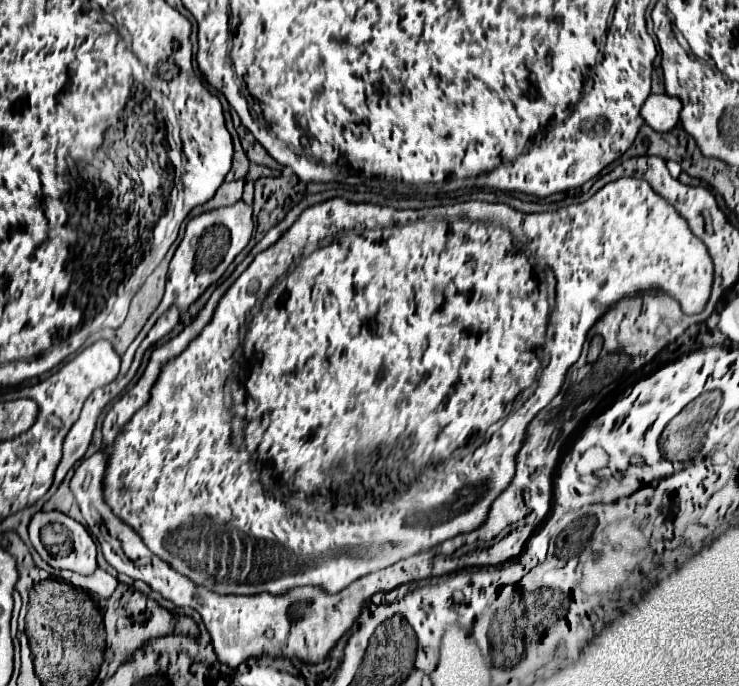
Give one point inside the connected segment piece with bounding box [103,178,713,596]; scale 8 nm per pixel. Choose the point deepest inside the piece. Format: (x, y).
(299, 517)

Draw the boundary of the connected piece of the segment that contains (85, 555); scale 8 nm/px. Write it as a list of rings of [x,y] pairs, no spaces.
[[[35,512],[29,522],[29,538],[33,548],[39,552],[39,556],[53,568],[65,568],[79,574],[93,574],[97,568],[95,560],[95,546],[93,538],[87,532],[85,526],[75,522],[73,518],[65,516],[63,512]]]

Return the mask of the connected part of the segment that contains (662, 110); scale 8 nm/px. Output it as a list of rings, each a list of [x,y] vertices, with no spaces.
[[[653,94],[645,100],[641,108],[641,116],[647,126],[657,132],[669,132],[679,122],[681,100],[667,94]]]

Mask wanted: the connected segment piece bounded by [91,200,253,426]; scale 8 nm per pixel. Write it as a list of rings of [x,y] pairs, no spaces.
[[[243,200],[231,204],[231,206],[221,206],[221,208],[215,208],[215,210],[209,210],[209,212],[203,212],[195,218],[189,220],[187,224],[187,230],[185,230],[185,236],[169,264],[169,274],[167,274],[167,286],[165,286],[165,296],[161,300],[161,304],[155,308],[155,312],[149,316],[147,324],[143,326],[143,330],[139,332],[139,336],[133,340],[133,344],[127,348],[127,352],[123,354],[121,358],[121,372],[119,376],[109,384],[109,386],[103,386],[99,390],[95,390],[91,394],[93,398],[93,426],[97,422],[97,416],[101,414],[101,410],[113,400],[117,398],[123,388],[127,386],[127,380],[125,380],[125,374],[133,362],[133,356],[135,356],[135,350],[137,346],[141,344],[141,340],[147,336],[147,332],[151,330],[151,326],[157,322],[157,318],[165,316],[167,314],[167,320],[169,320],[169,332],[173,330],[173,326],[179,322],[179,316],[213,284],[217,282],[223,272],[227,270],[227,266],[235,260],[235,256],[247,246],[249,238],[251,238],[251,232],[253,232],[253,208],[249,204],[245,204]]]

